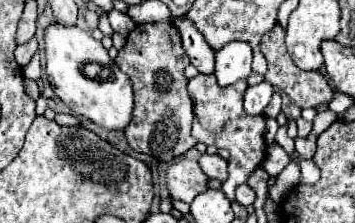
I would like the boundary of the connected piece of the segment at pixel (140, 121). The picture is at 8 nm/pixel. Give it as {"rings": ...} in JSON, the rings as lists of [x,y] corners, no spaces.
{"rings":[[[169,21],[137,25],[127,35],[127,43],[115,57],[115,63],[133,83],[133,117],[123,131],[129,147],[167,163],[195,147],[197,141],[191,137],[193,101],[189,99],[187,79],[183,75],[189,57],[181,47],[181,37],[175,25]]]}

